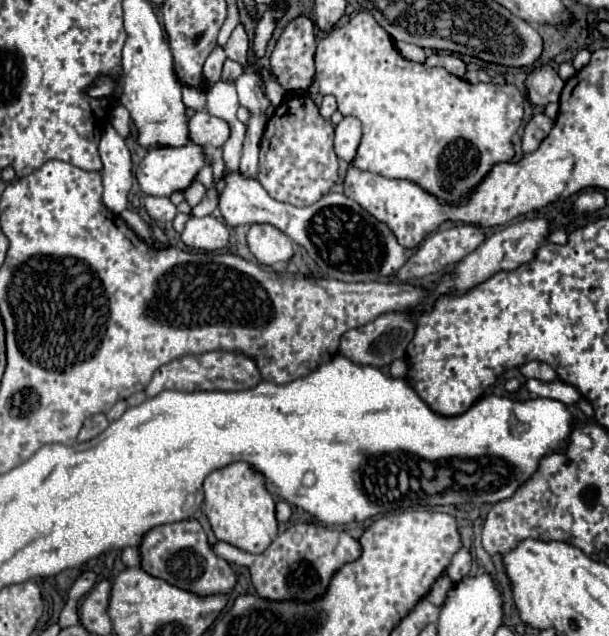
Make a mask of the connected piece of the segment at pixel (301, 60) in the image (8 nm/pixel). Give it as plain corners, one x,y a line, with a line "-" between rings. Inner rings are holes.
298,16
294,18
284,32
280,34
274,52
270,54
270,72
276,78
276,82
292,96
298,92
308,92
312,82
316,80
316,66
314,66
314,56
316,56
316,38
314,38
314,22
308,16

